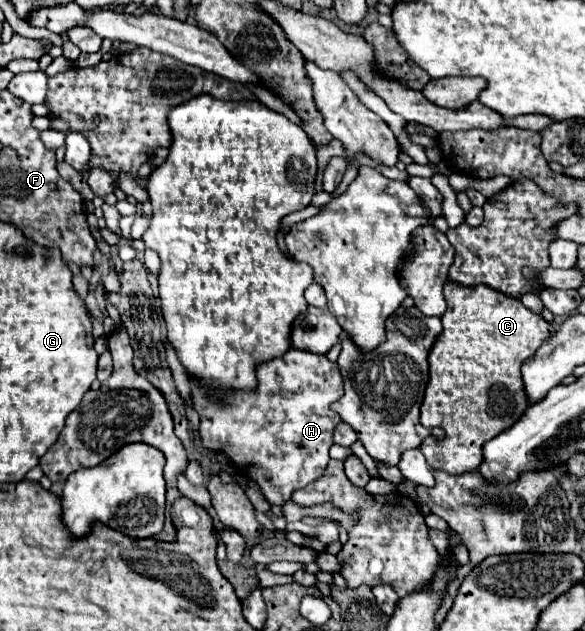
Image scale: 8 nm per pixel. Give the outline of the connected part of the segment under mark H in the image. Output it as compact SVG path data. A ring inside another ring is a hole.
M289 349L281 357L257 365L257 387L251 391L239 389L221 389L203 385L199 379L191 377L191 403L201 417L199 435L205 449L221 451L229 455L239 467L251 469L247 471L251 479L255 479L271 505L281 507L291 499L295 489L313 483L325 473L329 463L329 447L333 445L333 429L341 421L337 413L333 413L331 403L343 395L341 373L335 363L331 363L325 355L313 355L301 349Z

